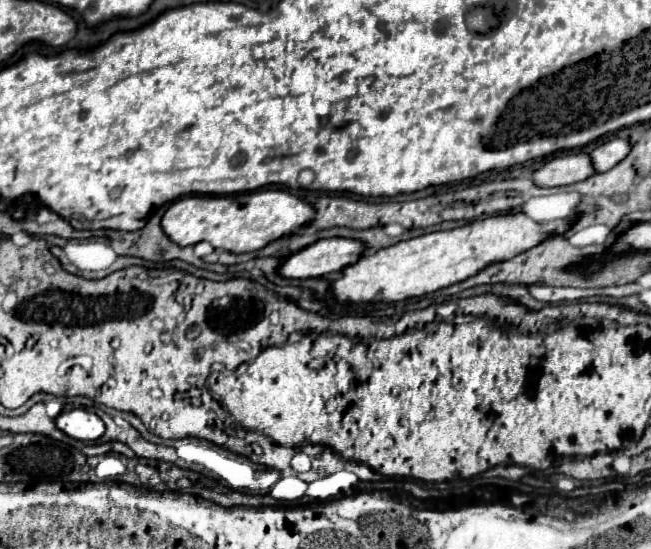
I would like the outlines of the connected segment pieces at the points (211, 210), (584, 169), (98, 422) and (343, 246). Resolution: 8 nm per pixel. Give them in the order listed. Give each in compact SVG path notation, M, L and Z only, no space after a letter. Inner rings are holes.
M263 188L233 196L184 196L169 204L161 218L161 228L179 246L209 242L213 248L241 254L259 250L269 242L279 240L281 236L297 232L305 222L313 218L313 214L315 212L311 204L303 202L301 198L285 190Z
M565 154L545 162L539 170L533 172L533 182L543 188L551 186L567 186L579 180L593 176L593 164L589 154Z
M71 408L71 410L65 410L61 412L57 418L55 418L55 426L75 438L75 440L85 440L85 442L91 442L91 440L99 440L105 432L105 424L103 420L93 414L93 412L87 412L83 408Z
M327 238L285 258L279 272L285 278L321 278L355 264L363 252L365 244L359 240Z

